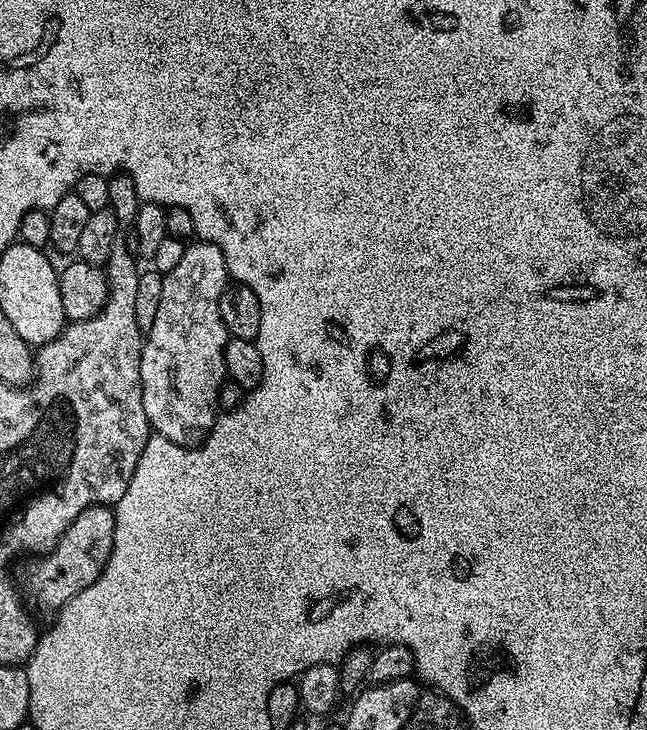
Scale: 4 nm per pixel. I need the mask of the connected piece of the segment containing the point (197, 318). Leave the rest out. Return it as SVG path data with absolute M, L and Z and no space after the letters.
M192 242L185 247L182 259L174 270L163 273L162 303L154 326L144 337L142 362L142 406L146 406L148 427L157 436L170 438L174 444L187 445L192 432L211 428L218 415L220 388L226 379L224 347L230 339L220 313L220 296L230 283L226 258L216 244Z

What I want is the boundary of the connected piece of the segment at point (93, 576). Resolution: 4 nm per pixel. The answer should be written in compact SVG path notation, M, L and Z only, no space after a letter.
M102 504L82 510L82 514L78 514L78 518L74 518L72 525L62 533L52 551L37 559L40 561L32 572L32 592L42 607L58 610L99 578L114 546L115 521L115 511Z

